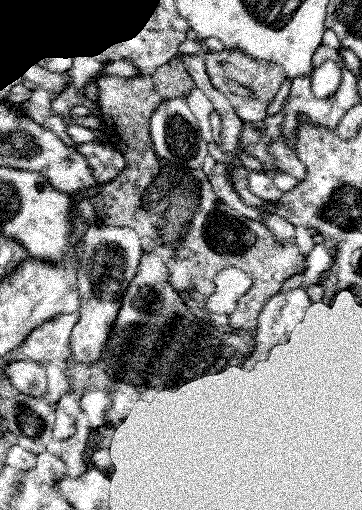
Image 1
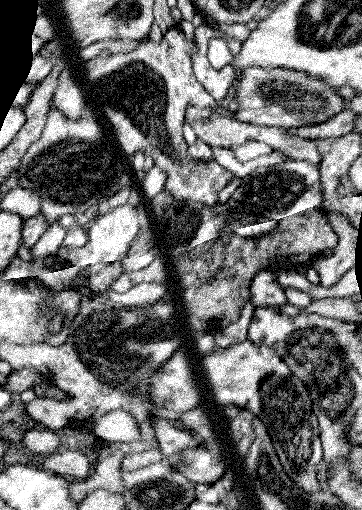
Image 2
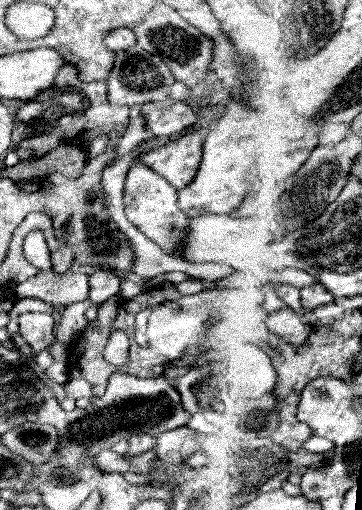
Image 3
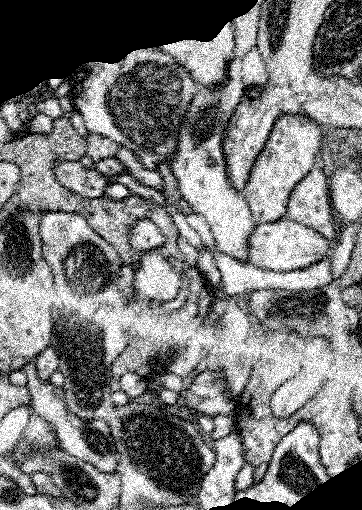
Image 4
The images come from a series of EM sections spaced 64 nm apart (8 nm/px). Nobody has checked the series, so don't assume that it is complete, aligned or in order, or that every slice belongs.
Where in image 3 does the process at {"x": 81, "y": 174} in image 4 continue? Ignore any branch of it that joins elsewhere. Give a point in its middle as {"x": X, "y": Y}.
{"x": 284, "y": 322}

